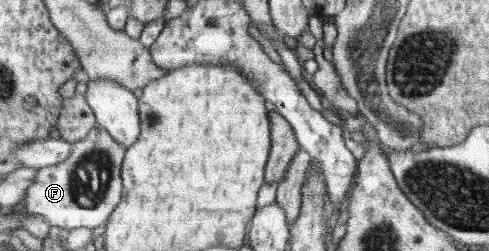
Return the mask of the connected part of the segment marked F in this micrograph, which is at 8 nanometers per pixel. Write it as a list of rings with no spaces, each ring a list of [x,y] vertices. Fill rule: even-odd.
[[[101,125],[98,126],[99,129],[93,129],[95,133],[91,133],[85,141],[78,141],[77,145],[73,147],[71,158],[67,162],[51,167],[44,167],[39,170],[37,179],[35,179],[33,185],[27,189],[27,197],[25,197],[22,209],[29,209],[29,211],[35,213],[35,215],[51,217],[51,223],[57,225],[57,229],[59,227],[67,227],[68,230],[79,227],[93,229],[108,224],[111,214],[115,211],[115,208],[119,206],[119,202],[121,202],[121,198],[123,198],[124,185],[122,171],[127,148],[117,144],[117,141],[115,141],[109,133],[105,135],[105,137],[101,137],[101,129],[104,128]],[[101,149],[103,149],[103,154],[109,151],[109,157],[111,157],[111,161],[113,161],[113,167],[117,169],[117,171],[113,169],[111,175],[115,177],[115,173],[117,173],[117,175],[119,175],[119,183],[109,183],[109,185],[107,185],[107,211],[105,211],[105,209],[99,211],[99,213],[97,213],[99,217],[97,217],[97,215],[93,213],[93,209],[85,209],[85,207],[81,207],[81,205],[77,203],[76,190],[78,186],[83,186],[89,193],[96,194],[98,191],[98,174],[100,172],[98,166],[95,163],[88,163],[87,168],[83,168],[81,165],[85,165],[85,161],[93,161],[93,157],[97,157],[97,153],[99,153],[99,157],[102,157]]]

